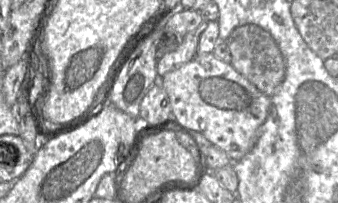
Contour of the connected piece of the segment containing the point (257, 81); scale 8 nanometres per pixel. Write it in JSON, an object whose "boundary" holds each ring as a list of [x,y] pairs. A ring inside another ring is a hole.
{"boundary":[[[245,24],[232,30],[226,44],[234,69],[259,91],[271,97],[281,86],[286,73],[285,59],[272,35],[258,25]]]}

